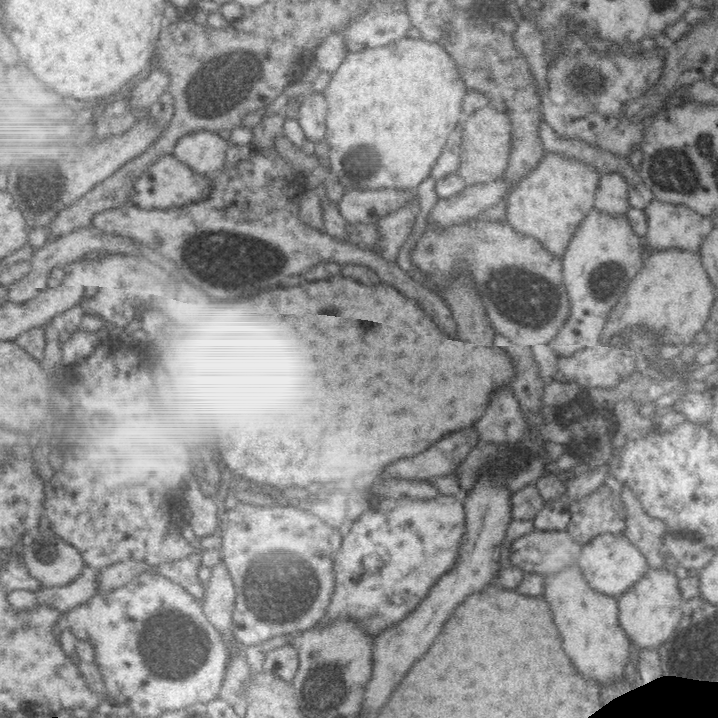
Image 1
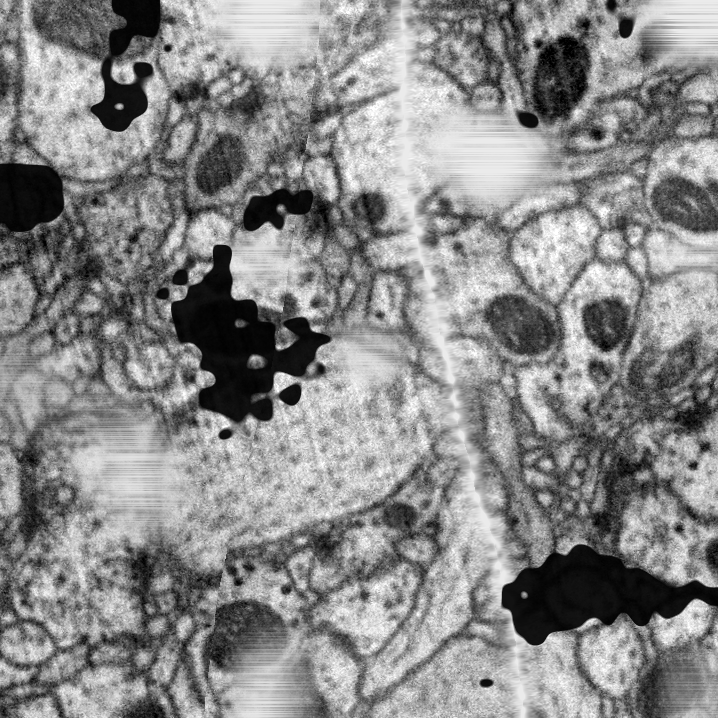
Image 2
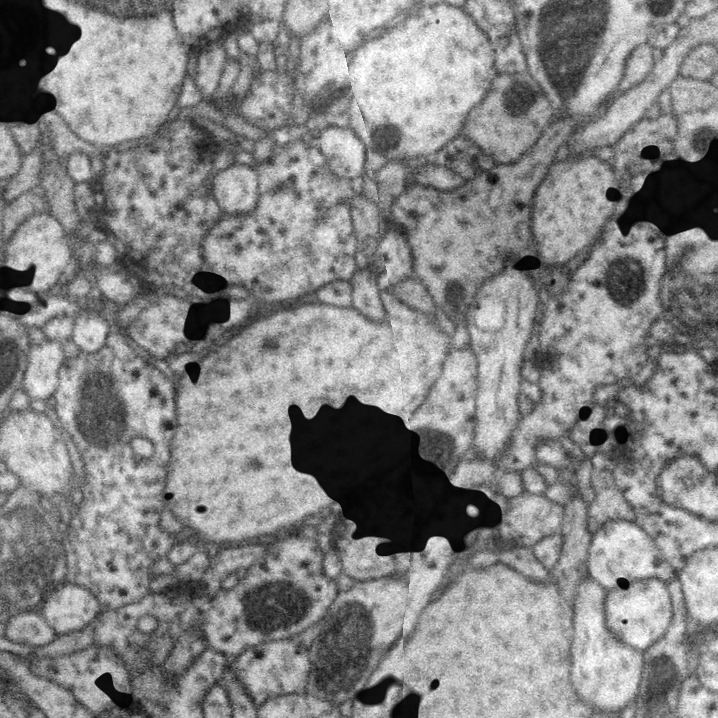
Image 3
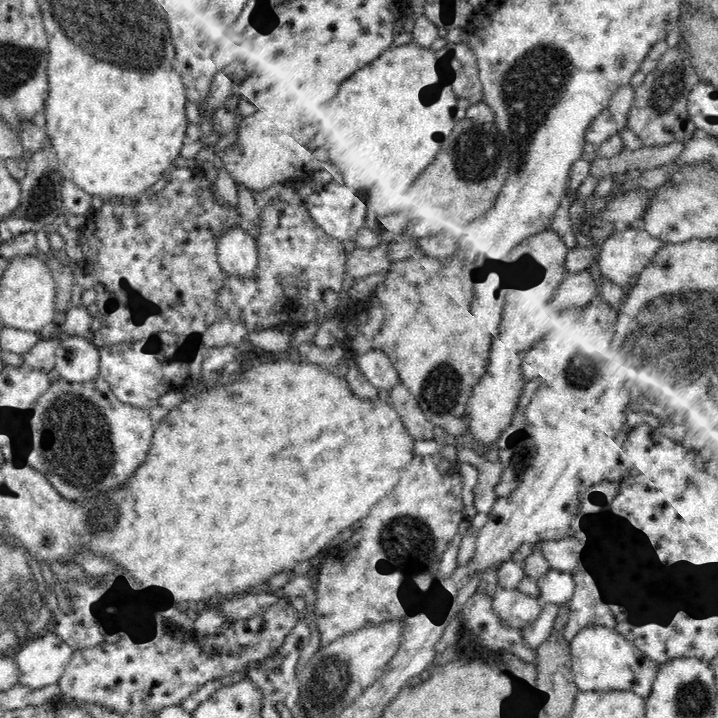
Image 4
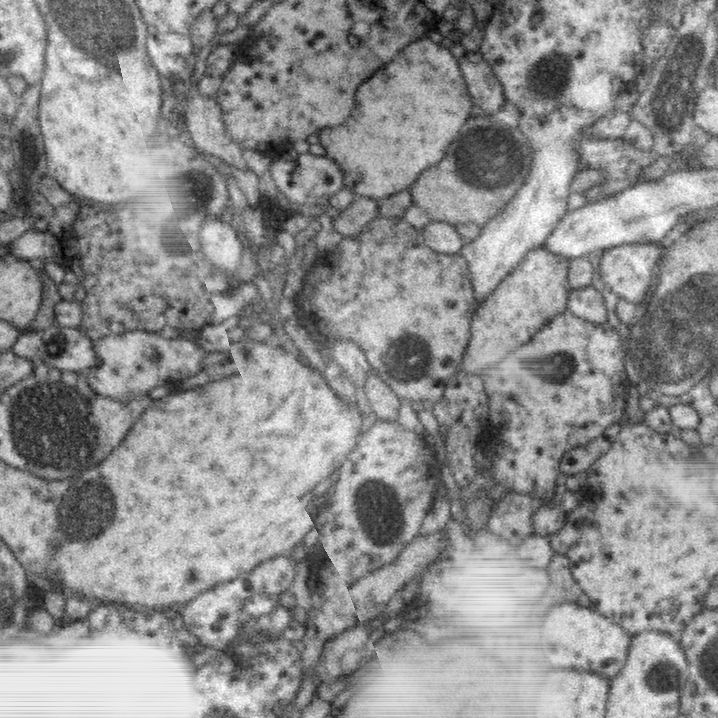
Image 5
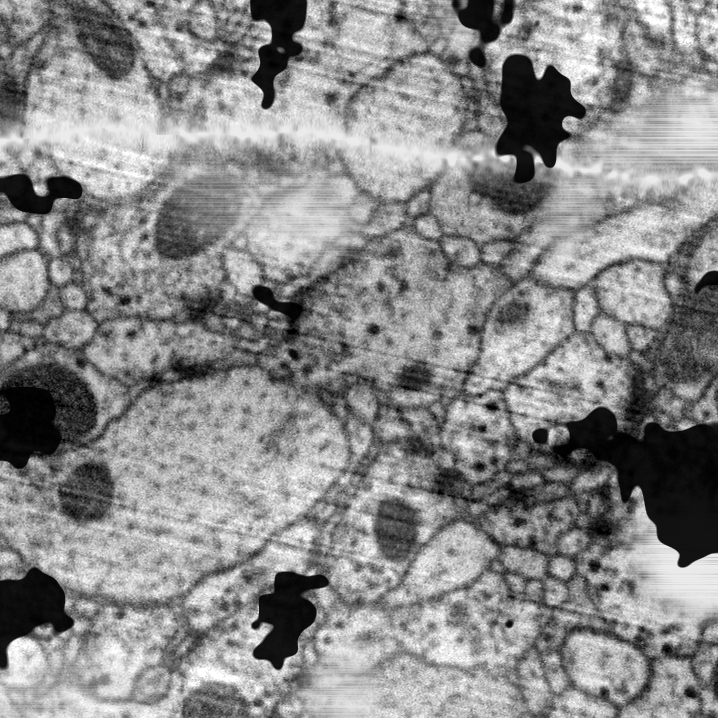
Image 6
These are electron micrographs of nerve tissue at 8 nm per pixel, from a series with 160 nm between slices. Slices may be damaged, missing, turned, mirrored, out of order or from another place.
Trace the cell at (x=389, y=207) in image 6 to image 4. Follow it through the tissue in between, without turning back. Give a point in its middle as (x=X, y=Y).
(x=363, y=262)

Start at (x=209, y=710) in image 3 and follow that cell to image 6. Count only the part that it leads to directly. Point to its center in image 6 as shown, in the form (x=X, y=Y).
(x=154, y=682)

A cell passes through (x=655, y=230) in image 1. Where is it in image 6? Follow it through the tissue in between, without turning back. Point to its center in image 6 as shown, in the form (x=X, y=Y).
(x=634, y=291)

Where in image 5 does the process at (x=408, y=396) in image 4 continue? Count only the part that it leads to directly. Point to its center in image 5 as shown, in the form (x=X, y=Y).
(x=385, y=403)

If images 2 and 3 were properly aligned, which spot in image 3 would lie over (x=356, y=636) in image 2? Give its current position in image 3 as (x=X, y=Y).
(x=395, y=600)

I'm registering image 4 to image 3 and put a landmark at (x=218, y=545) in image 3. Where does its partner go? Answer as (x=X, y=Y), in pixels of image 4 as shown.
(x=198, y=592)

